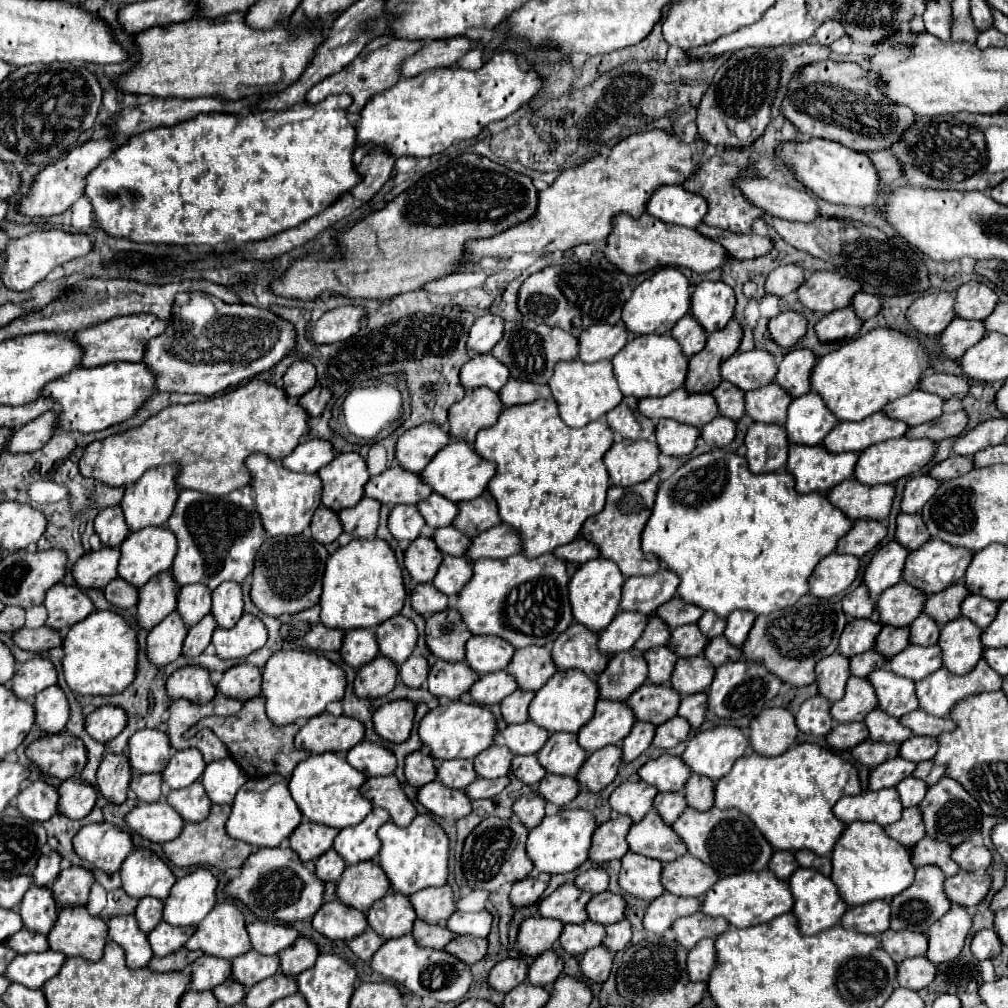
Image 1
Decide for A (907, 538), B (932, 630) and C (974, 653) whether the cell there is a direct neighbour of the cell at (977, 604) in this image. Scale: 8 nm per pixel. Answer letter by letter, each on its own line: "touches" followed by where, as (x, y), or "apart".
A: apart
B: apart
C: touches (971, 621)

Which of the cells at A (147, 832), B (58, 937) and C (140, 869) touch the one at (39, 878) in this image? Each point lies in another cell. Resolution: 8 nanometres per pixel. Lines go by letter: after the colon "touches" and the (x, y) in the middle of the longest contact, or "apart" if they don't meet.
A: apart
B: apart
C: apart

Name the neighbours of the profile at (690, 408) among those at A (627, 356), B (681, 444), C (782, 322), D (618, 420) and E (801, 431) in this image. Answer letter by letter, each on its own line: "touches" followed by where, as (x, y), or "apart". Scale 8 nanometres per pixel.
A: touches (660, 396)
B: touches (679, 422)
C: apart
D: touches (643, 414)
E: apart

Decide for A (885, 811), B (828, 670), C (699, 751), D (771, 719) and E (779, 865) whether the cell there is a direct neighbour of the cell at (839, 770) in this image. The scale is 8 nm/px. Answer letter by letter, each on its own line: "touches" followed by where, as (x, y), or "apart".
A: touches (836, 802)
B: apart
C: touches (732, 766)
D: touches (774, 755)
E: touches (783, 850)

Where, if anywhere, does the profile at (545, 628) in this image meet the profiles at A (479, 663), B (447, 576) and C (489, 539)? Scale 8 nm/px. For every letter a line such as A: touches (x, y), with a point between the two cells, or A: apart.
A: touches (497, 636)
B: touches (468, 579)
C: touches (496, 558)

